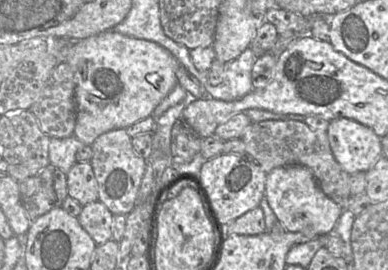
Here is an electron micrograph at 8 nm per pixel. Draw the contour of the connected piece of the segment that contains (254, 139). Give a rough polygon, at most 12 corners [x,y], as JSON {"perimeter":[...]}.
{"perimeter":[[303,121],[253,122],[240,138],[265,173],[310,169],[343,210],[350,174],[325,131]]}

